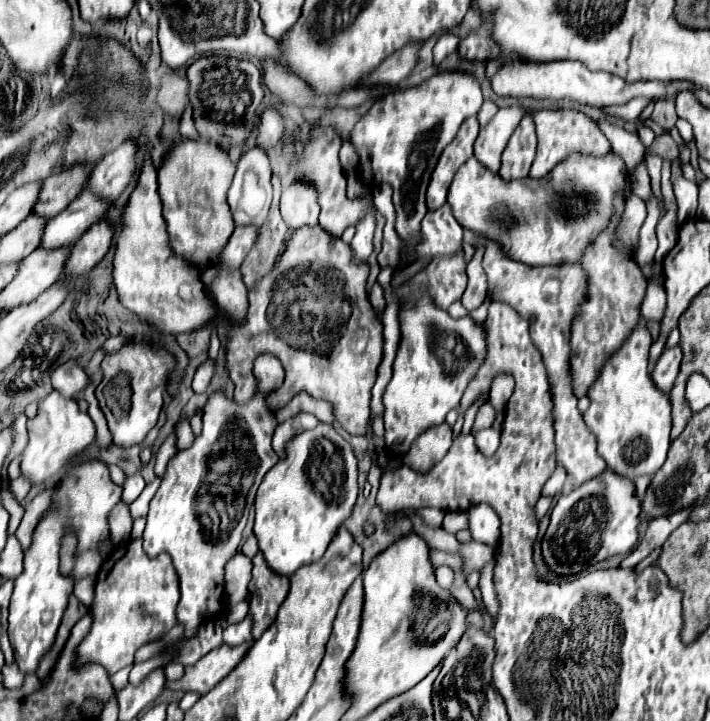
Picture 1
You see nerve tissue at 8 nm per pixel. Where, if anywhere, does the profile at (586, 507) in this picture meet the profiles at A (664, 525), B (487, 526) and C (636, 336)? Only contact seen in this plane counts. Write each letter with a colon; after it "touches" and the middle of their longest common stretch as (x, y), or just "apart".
A: touches (633, 548)
B: apart
C: touches (620, 474)

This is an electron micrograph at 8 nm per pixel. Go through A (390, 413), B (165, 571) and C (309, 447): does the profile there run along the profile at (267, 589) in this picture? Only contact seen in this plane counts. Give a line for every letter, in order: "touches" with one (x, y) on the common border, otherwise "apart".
A: apart
B: apart
C: touches (270, 568)

